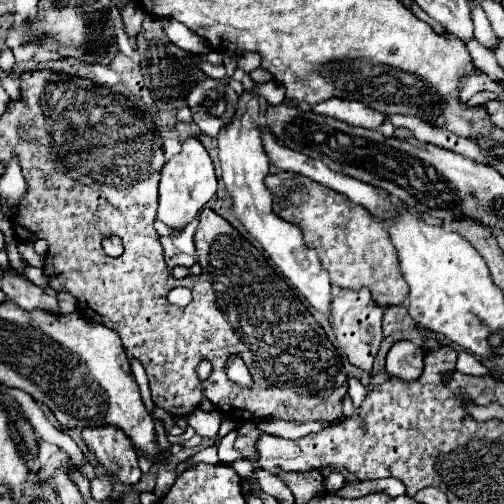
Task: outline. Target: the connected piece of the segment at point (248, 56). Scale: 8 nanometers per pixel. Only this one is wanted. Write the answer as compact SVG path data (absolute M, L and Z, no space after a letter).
M243 52L239 54L237 58L237 66L243 70L243 72L251 72L255 68L259 68L259 54L257 52Z

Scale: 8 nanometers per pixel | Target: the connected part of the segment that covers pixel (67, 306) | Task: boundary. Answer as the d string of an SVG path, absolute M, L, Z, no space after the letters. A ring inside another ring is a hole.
M59 292L57 294L57 300L59 300L59 310L67 316L67 314L73 314L77 310L77 300L69 294L69 292Z

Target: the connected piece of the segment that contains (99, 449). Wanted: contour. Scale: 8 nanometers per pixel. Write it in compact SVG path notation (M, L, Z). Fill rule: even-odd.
M85 428L83 440L89 452L105 468L105 472L121 482L135 486L141 480L137 464L137 452L131 448L131 440L119 428Z

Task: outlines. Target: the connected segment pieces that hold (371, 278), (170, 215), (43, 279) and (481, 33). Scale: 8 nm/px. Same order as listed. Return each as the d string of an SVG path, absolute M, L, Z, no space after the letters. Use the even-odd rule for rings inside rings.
M277 172L265 178L267 190L273 194L273 212L299 224L305 244L317 252L321 266L327 270L331 284L347 290L369 288L373 300L383 306L401 306L409 294L409 286L399 272L397 252L387 230L363 206L347 200L347 196L321 186L295 172Z
M189 136L181 144L181 152L175 154L161 170L161 180L159 180L159 220L167 224L169 228L185 228L205 206L207 200L213 198L217 190L217 176L213 170L213 162L203 148L203 144L195 138Z
M25 262L25 266L23 266L23 272L21 272L27 280L31 280L33 284L37 284L37 286L41 286L41 288L45 288L47 286L47 276L45 276L45 272L41 270L41 268L33 268L33 266L29 266L27 262Z
M471 2L469 6L471 6L471 20L473 20L473 24L475 24L475 38L477 38L483 46L493 48L495 42L497 42L497 36L495 36L495 32L493 32L491 26L489 26L489 20L487 20L483 8L477 6L477 4L473 4L473 2Z

